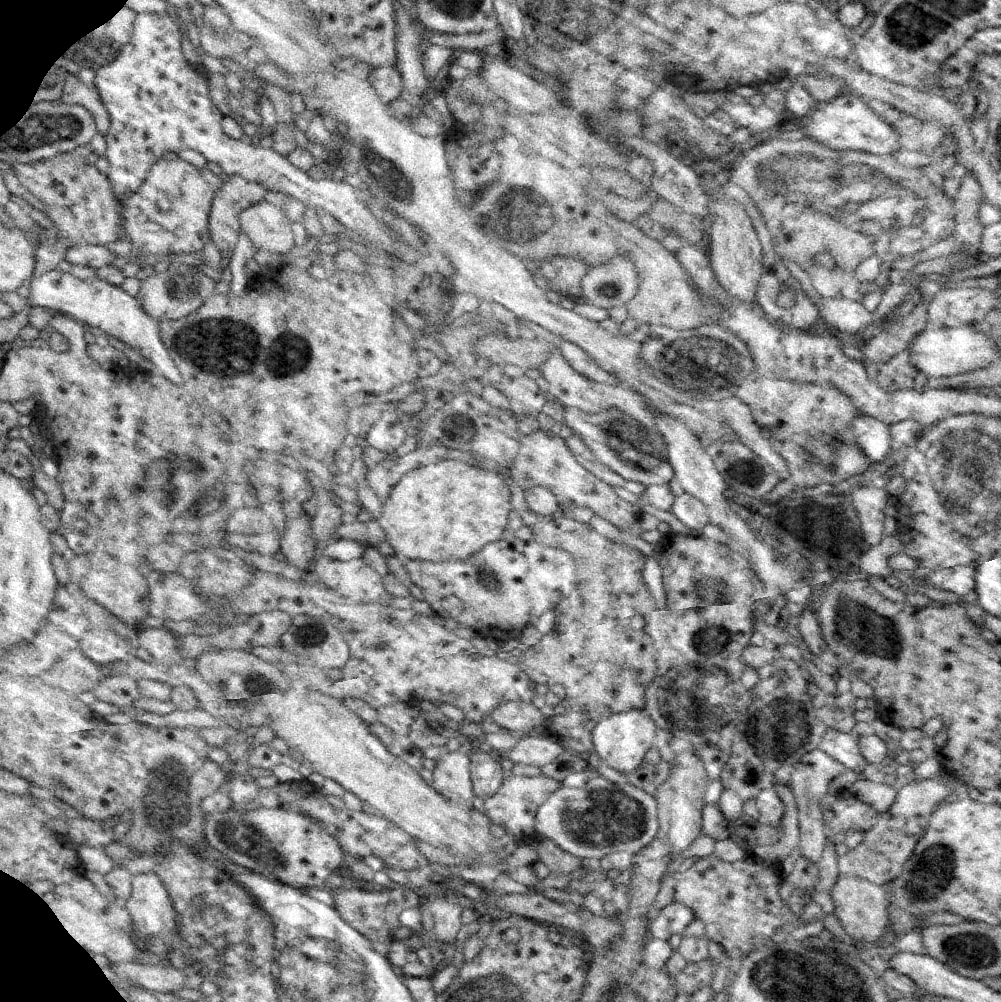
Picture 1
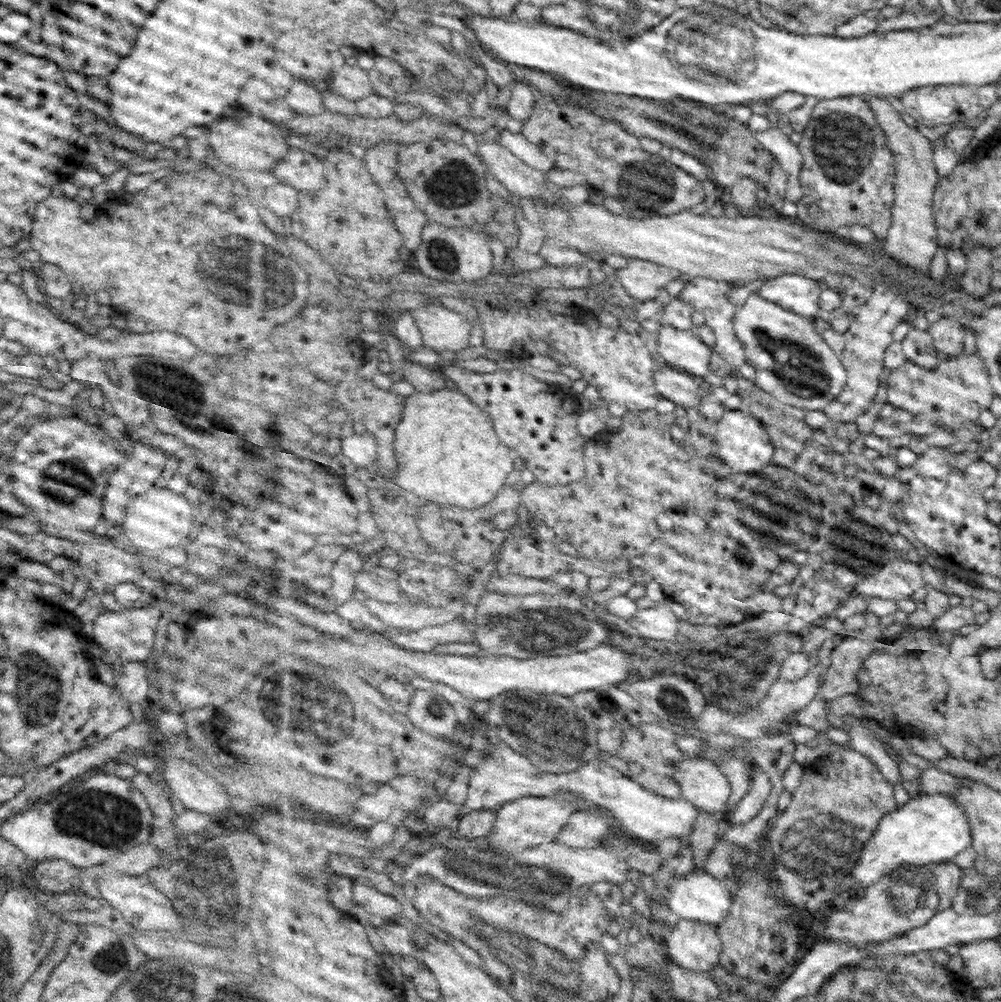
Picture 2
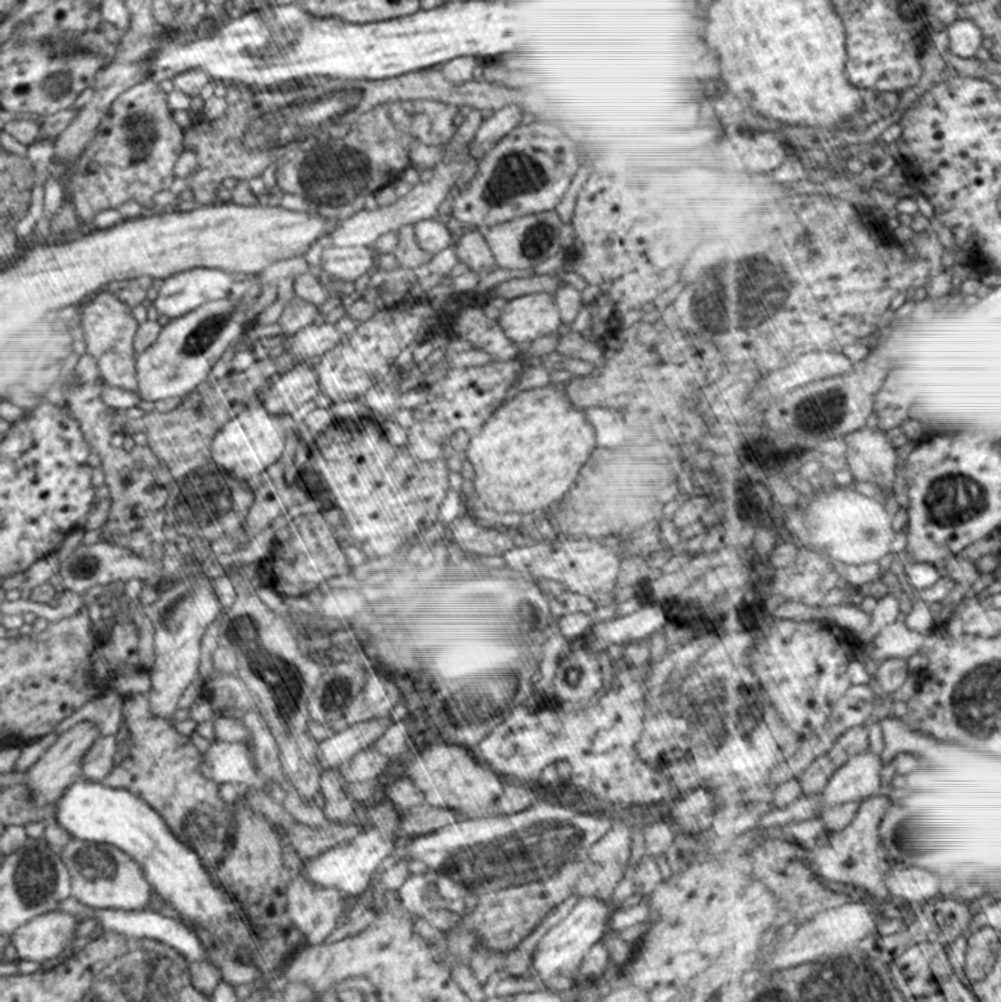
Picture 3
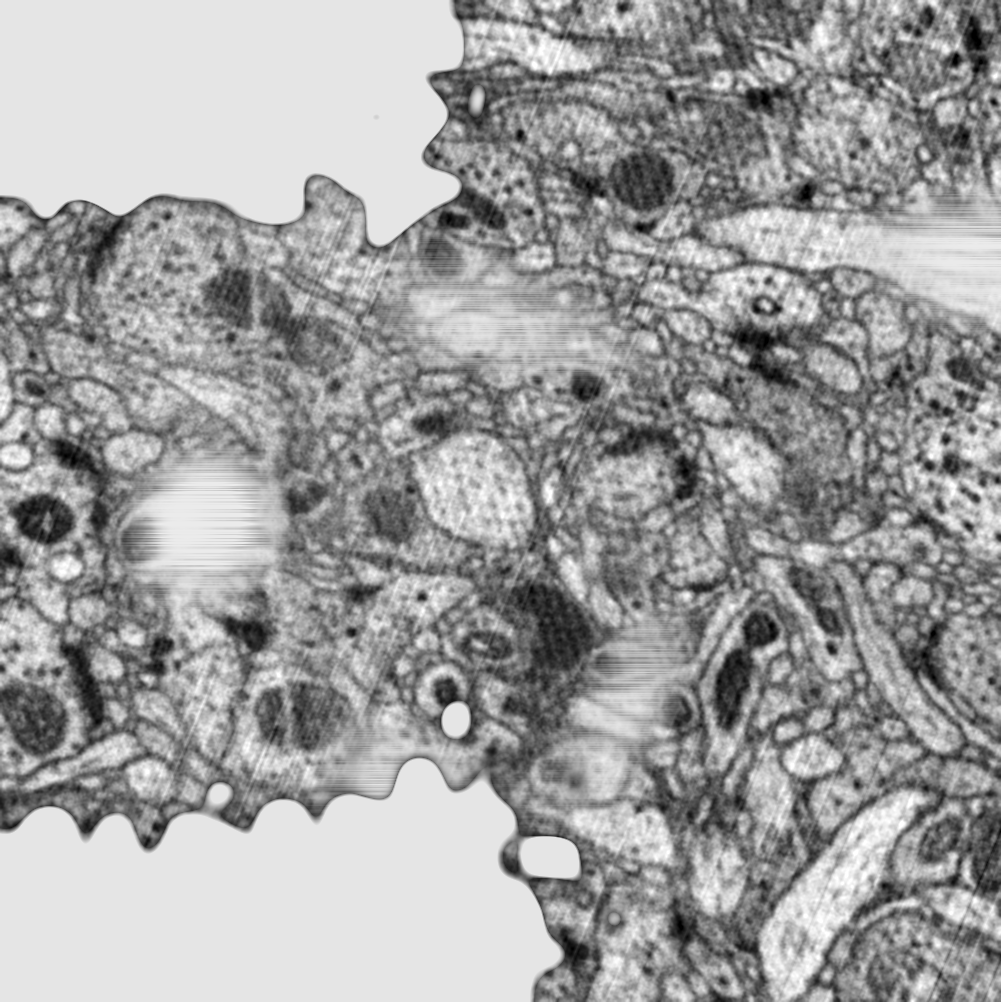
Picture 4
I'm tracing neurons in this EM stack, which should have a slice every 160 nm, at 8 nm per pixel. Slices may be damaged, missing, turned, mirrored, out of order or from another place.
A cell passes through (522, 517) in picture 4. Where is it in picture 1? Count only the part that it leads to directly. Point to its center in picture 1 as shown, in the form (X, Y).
(450, 512)

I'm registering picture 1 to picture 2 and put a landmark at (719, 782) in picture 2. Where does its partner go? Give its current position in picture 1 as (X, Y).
(852, 448)

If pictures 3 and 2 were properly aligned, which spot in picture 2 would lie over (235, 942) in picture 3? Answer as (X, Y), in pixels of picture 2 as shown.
(778, 963)

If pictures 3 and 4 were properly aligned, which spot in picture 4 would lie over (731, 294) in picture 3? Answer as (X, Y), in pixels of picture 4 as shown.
(254, 296)

